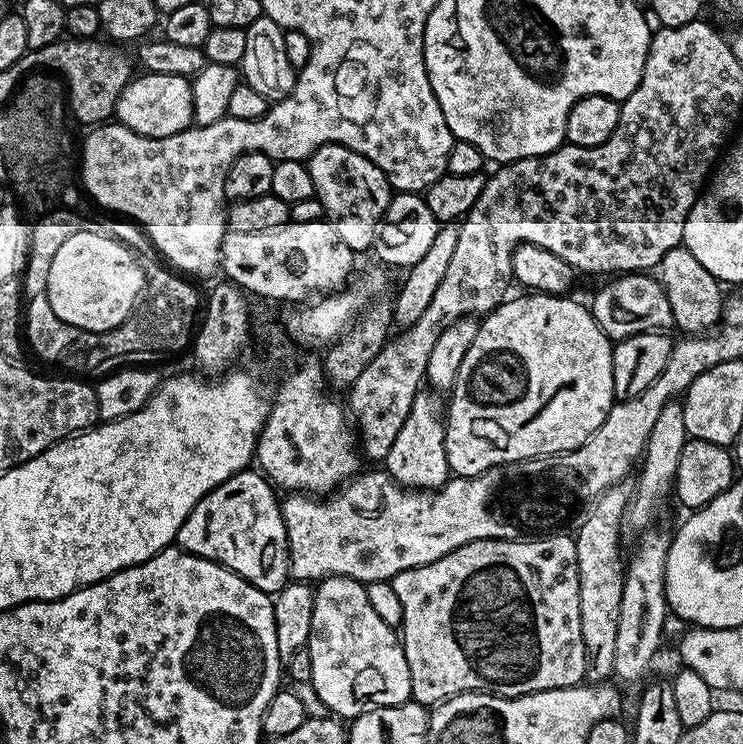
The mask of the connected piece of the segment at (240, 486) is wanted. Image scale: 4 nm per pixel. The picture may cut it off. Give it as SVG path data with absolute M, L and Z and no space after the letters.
M245 470L234 474L229 480L210 490L200 499L198 506L194 506L186 522L182 522L175 543L185 552L223 564L258 590L269 594L281 592L290 580L290 545L288 531L284 525L282 504L278 496L276 500L276 495L277 489L273 487L268 477L259 471Z

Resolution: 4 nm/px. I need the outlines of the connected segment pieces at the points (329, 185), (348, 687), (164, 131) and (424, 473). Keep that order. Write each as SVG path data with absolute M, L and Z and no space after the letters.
M323 144L307 161L308 173L314 182L315 199L322 202L326 219L342 237L342 242L350 246L354 254L361 254L376 242L379 228L394 189L388 183L386 174L370 158L358 154L341 144Z
M326 576L315 585L314 599L316 608L312 611L312 633L306 645L312 662L310 688L332 711L329 713L340 718L355 718L370 708L409 703L412 687L403 643L398 642L397 633L386 622L382 622L382 618L378 618L370 606L367 587L348 576Z
M144 72L129 81L116 103L115 119L146 138L170 138L193 127L192 86L187 76Z
M424 398L417 399L402 430L398 430L398 438L394 438L394 446L390 446L386 457L386 471L405 490L437 490L448 483L450 469L444 445L444 424L432 413Z

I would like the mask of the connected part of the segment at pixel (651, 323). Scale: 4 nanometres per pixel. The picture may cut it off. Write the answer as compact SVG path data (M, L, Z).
M633 272L617 275L608 282L609 284L593 298L590 311L609 340L619 342L634 334L668 330L670 302L655 275Z

